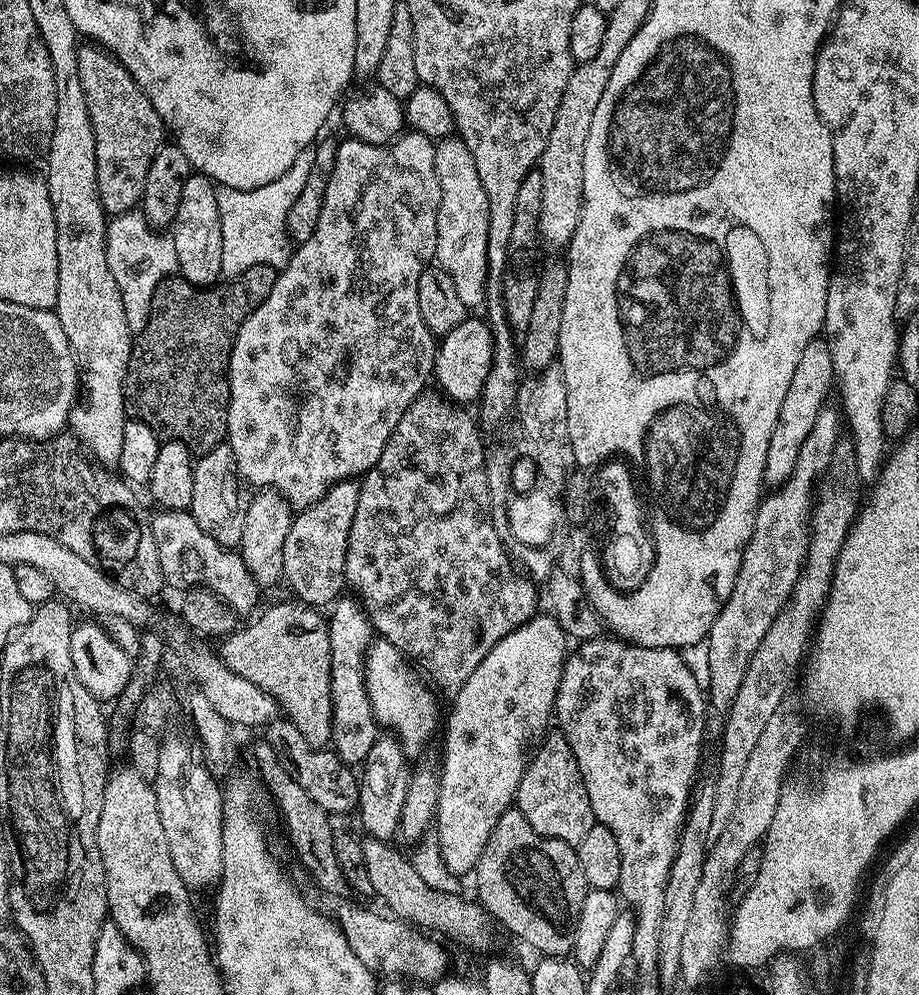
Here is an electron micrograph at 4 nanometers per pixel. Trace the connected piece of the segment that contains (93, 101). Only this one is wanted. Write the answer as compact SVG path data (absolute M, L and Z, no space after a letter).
M99 46L81 47L78 51L78 78L82 78L82 94L86 98L86 110L90 110L90 126L94 126L94 154L96 155L96 177L98 198L109 217L131 212L140 203L146 186L146 170L154 154L166 140L166 129L158 110L146 98L146 94L134 82L130 70L122 66L112 53Z

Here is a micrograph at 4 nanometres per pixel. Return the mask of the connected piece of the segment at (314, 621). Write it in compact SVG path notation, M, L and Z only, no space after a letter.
M287 599L282 604L270 605L264 613L261 611L253 624L237 627L221 639L218 655L234 674L254 682L254 686L276 699L281 713L312 748L328 748L332 738L328 621L312 605Z

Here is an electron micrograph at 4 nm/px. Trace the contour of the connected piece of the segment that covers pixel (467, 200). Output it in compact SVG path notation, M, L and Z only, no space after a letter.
M445 138L436 144L434 170L438 174L440 208L438 210L438 238L435 263L453 279L468 310L479 309L485 303L488 281L486 242L490 230L490 206L486 202L486 190L482 190L482 178L478 178L478 166L458 138Z

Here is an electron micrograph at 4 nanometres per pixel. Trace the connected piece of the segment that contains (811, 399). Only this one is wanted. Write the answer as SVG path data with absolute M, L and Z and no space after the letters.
M817 338L802 350L802 358L798 358L798 367L790 377L790 387L786 390L786 398L782 398L782 410L778 410L778 422L774 422L774 434L770 434L770 450L766 450L766 466L764 467L764 483L775 490L785 484L794 474L798 466L798 458L802 454L802 446L810 430L814 430L814 422L818 422L818 414L829 403L828 395L833 395L834 358L830 358L830 346L827 339Z

